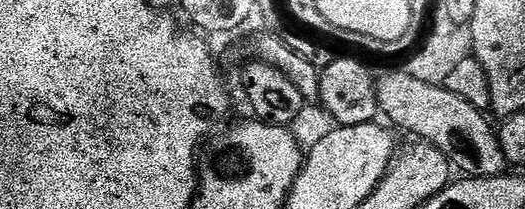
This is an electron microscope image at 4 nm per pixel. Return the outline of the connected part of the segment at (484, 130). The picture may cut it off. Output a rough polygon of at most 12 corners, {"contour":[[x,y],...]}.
{"contour":[[399,70],[379,111],[463,175],[508,168],[483,111]]}

